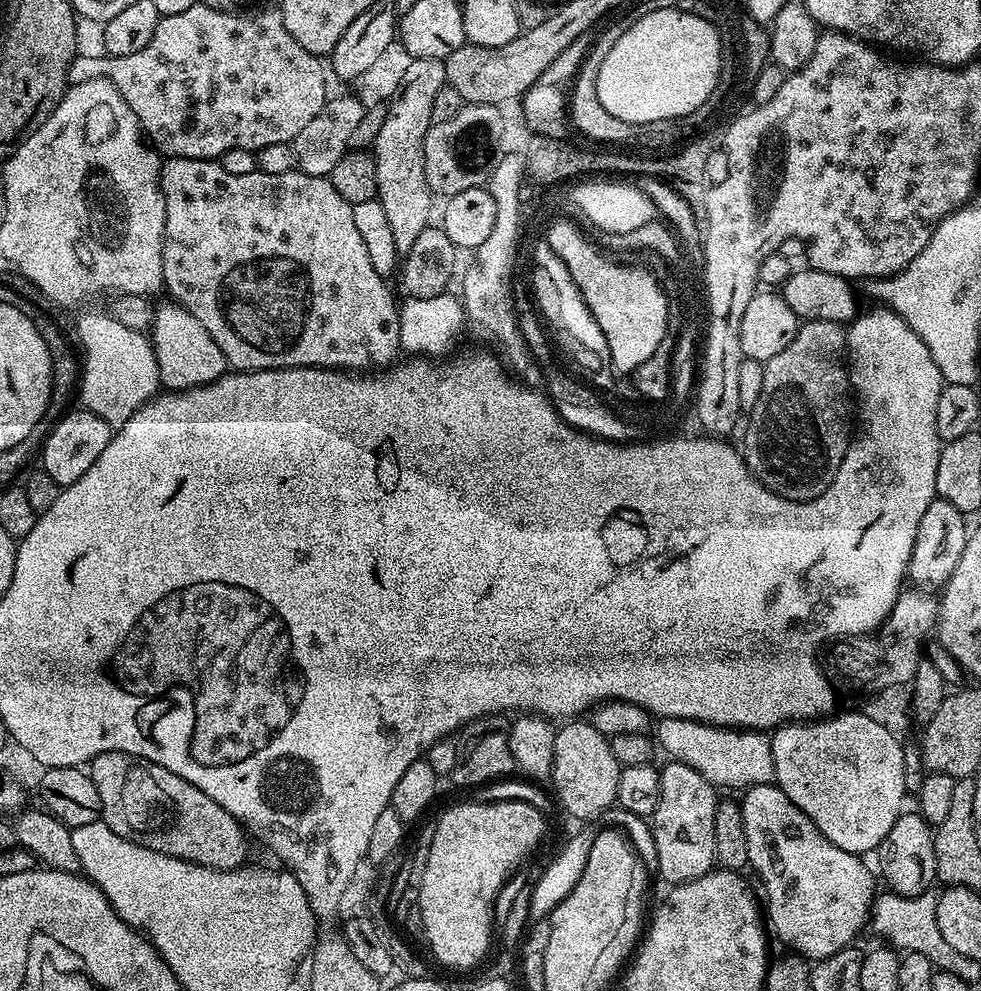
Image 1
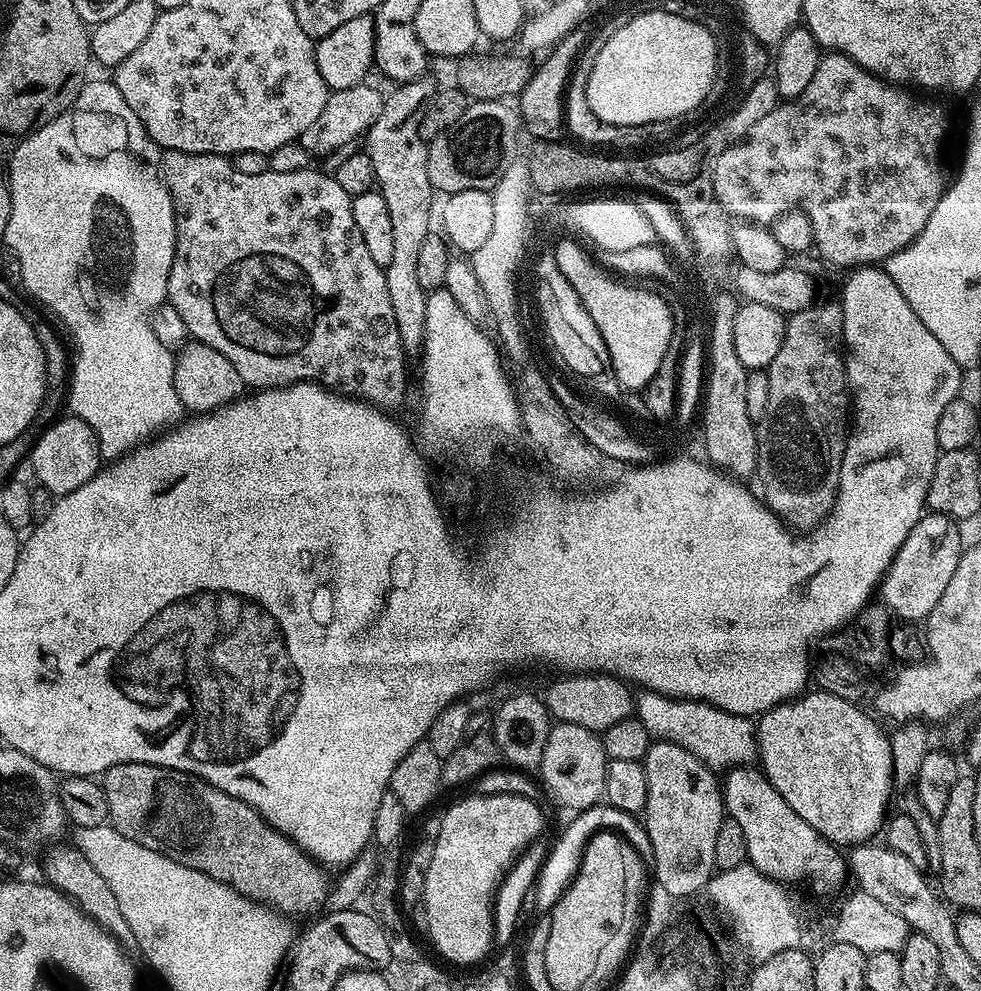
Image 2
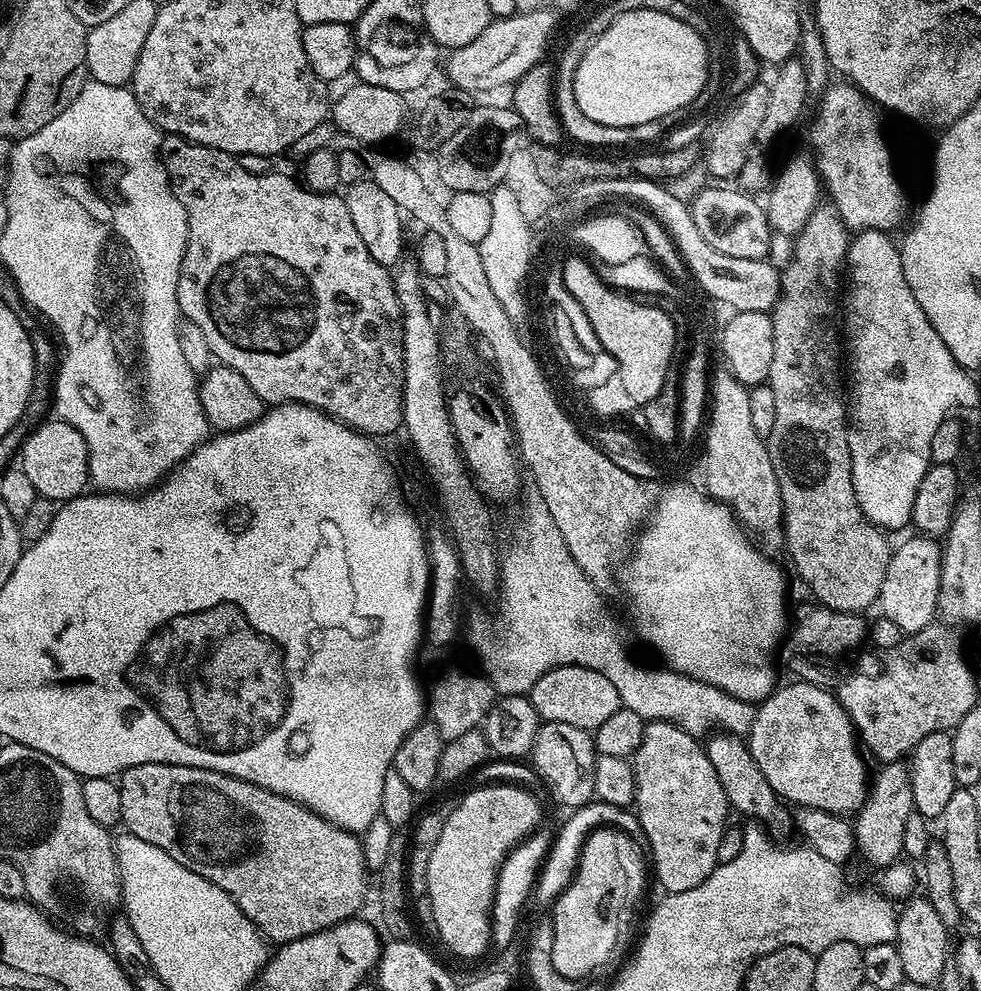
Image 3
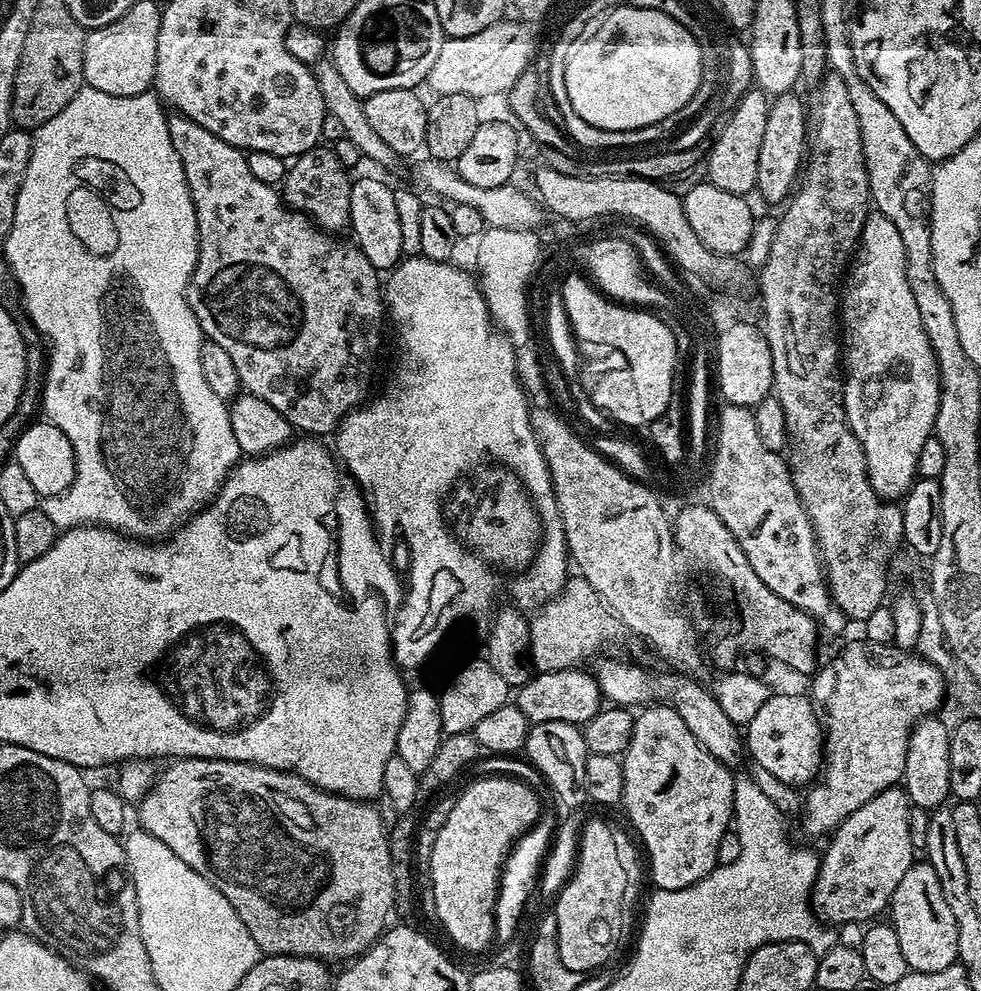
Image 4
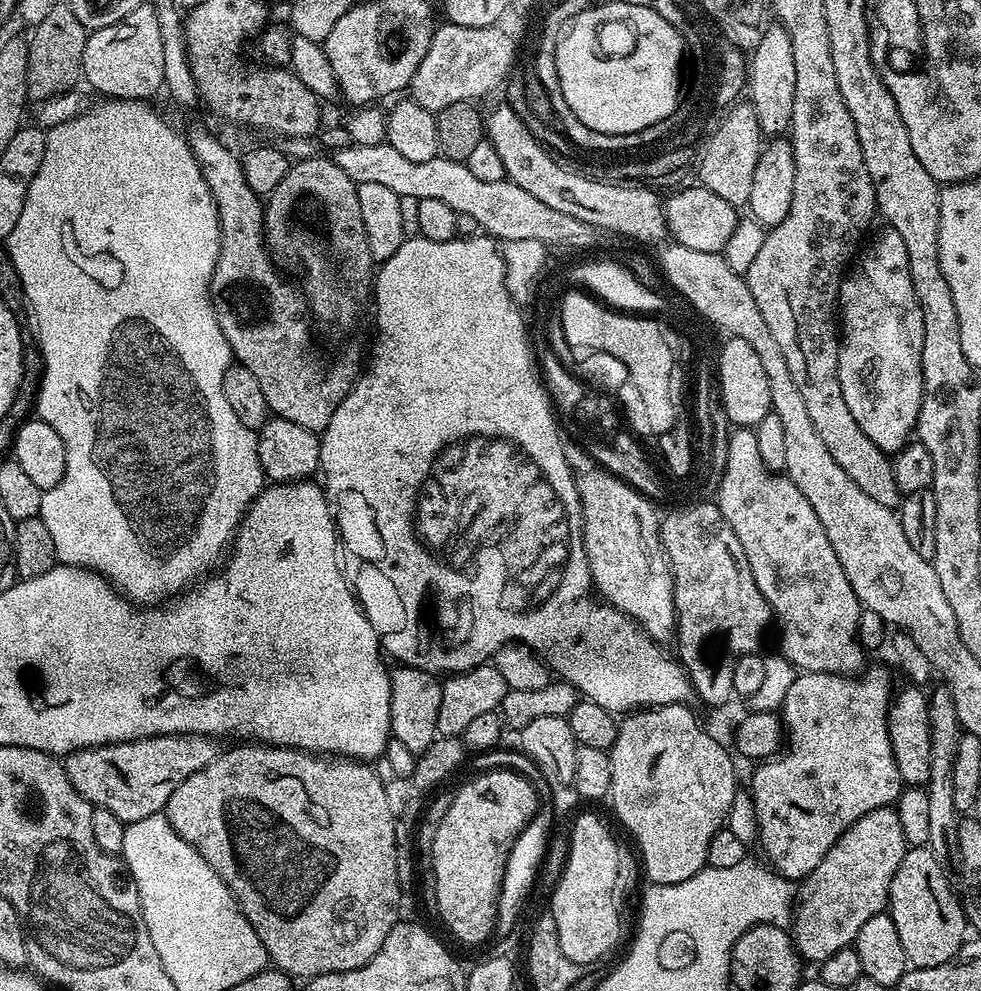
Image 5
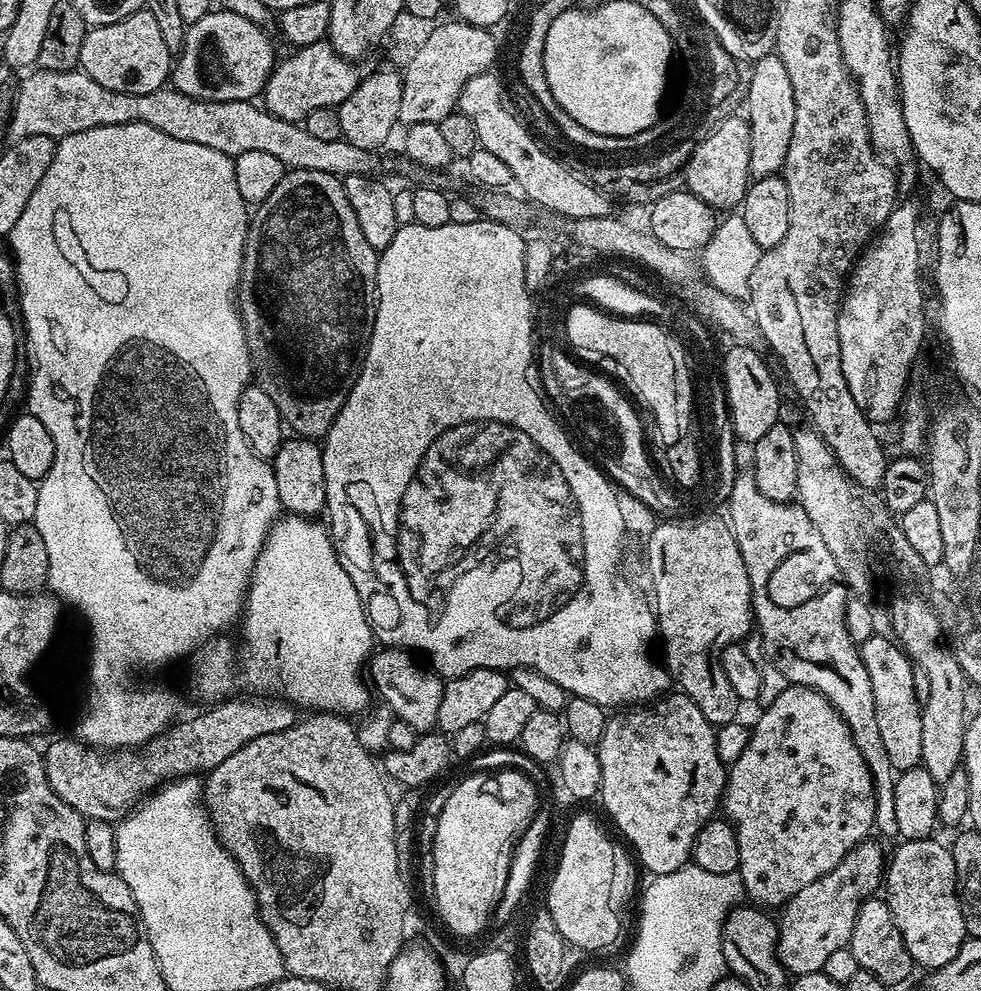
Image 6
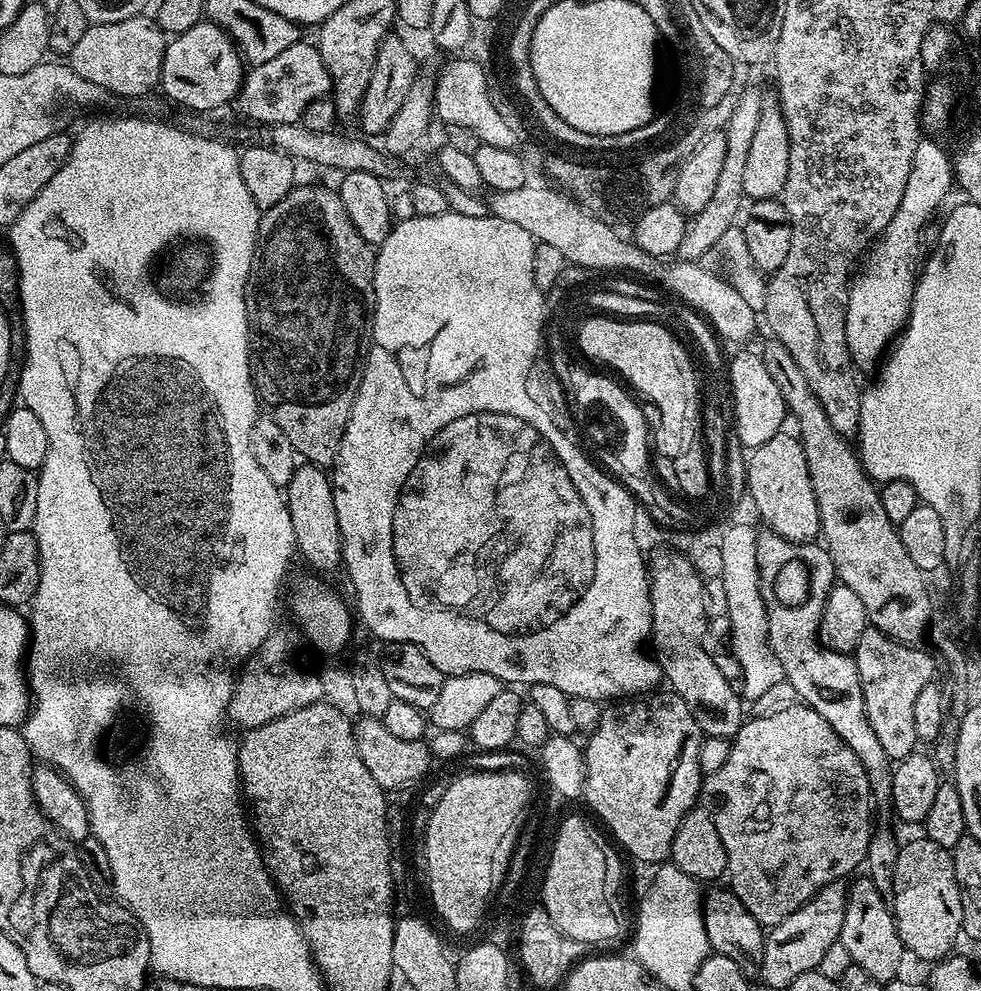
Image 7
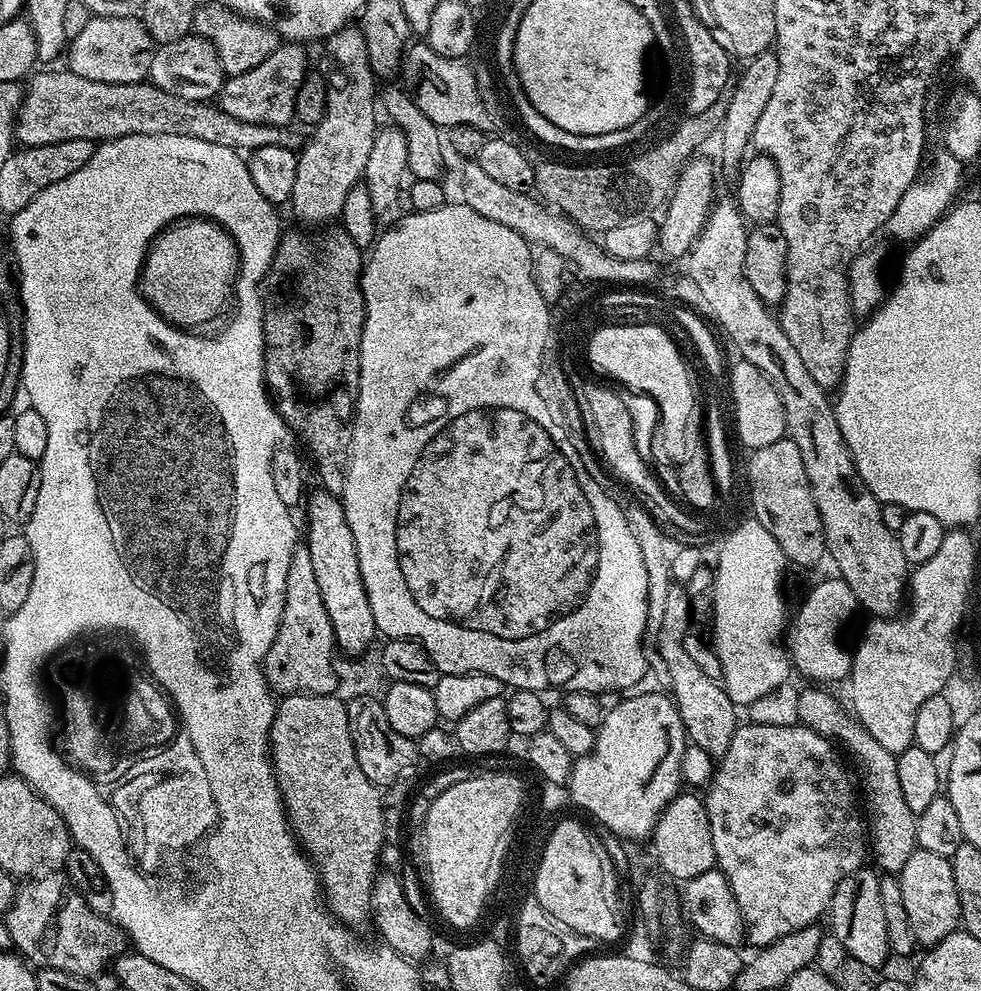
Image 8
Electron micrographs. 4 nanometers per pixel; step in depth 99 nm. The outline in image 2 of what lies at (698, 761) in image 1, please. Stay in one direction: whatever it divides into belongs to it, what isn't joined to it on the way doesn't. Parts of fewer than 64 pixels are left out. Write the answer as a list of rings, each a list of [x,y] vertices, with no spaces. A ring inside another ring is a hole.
[[[647,690],[635,697],[634,715],[653,738],[669,740],[682,746],[682,750],[690,750],[694,758],[713,770],[748,766],[757,759],[756,724],[747,716],[730,714],[701,700],[675,700],[673,696]]]

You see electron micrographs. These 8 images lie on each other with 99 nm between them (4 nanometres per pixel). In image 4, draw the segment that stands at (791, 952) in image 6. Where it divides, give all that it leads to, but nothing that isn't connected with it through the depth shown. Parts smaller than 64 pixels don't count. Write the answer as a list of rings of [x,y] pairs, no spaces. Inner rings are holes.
[[[903,787],[887,788],[882,790],[882,794],[874,794],[874,798],[870,798],[870,802],[866,802],[866,806],[858,806],[858,810],[854,810],[854,814],[850,814],[843,822],[835,828],[831,833],[832,841],[828,844],[828,849],[822,852],[820,856],[820,869],[816,875],[816,885],[812,888],[812,911],[816,913],[816,919],[828,926],[837,926],[836,924],[860,924],[872,922],[877,919],[876,916],[880,911],[887,909],[892,902],[894,890],[898,890],[898,882],[902,882],[902,874],[906,874],[906,870],[910,870],[910,866],[914,862],[914,849],[910,842],[910,805],[908,796],[904,793]]]

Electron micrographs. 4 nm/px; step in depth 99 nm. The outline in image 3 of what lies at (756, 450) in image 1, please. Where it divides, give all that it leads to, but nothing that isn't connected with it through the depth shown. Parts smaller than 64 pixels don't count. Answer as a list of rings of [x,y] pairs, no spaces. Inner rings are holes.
[[[821,203],[816,207],[814,214],[806,222],[806,226],[794,237],[793,257],[790,264],[782,269],[780,277],[780,297],[776,307],[772,309],[770,315],[774,326],[774,359],[770,362],[770,374],[766,383],[770,390],[774,390],[775,411],[774,430],[766,437],[770,462],[774,466],[774,474],[778,478],[778,490],[782,498],[784,507],[784,548],[792,555],[792,564],[796,567],[796,572],[808,583],[808,588],[813,592],[815,599],[823,607],[832,608],[835,612],[858,612],[867,613],[867,608],[877,603],[880,598],[880,591],[886,579],[887,567],[890,565],[894,549],[893,542],[888,541],[889,533],[871,524],[868,517],[864,515],[862,506],[856,497],[854,482],[852,481],[852,463],[850,462],[850,446],[848,445],[848,430],[850,427],[850,416],[846,411],[846,388],[840,385],[840,368],[842,372],[842,336],[838,331],[838,300],[836,304],[836,291],[841,291],[842,280],[840,267],[845,267],[848,259],[848,246],[850,243],[850,230],[840,220],[840,215],[836,213],[835,207],[831,203]]]

